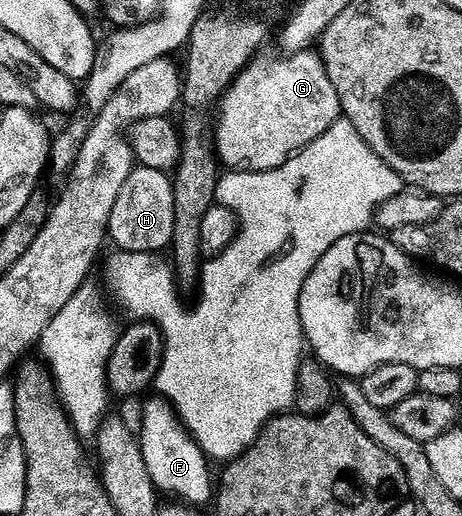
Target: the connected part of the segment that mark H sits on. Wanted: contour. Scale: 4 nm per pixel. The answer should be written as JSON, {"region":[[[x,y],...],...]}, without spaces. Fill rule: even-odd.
{"region":[[[136,165],[123,182],[111,209],[108,237],[125,251],[158,253],[172,243],[174,234],[174,190],[166,171]]]}

